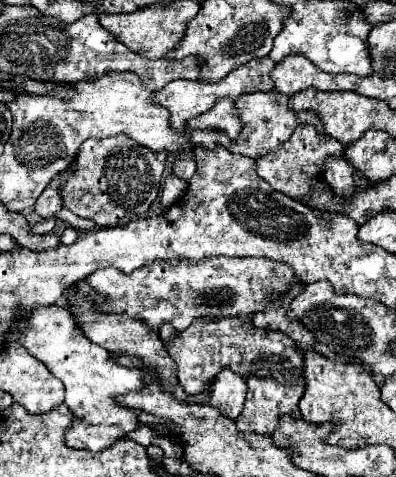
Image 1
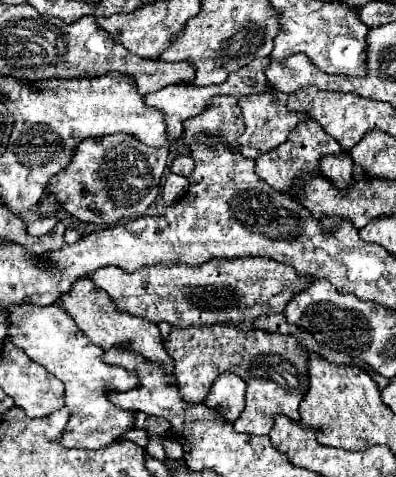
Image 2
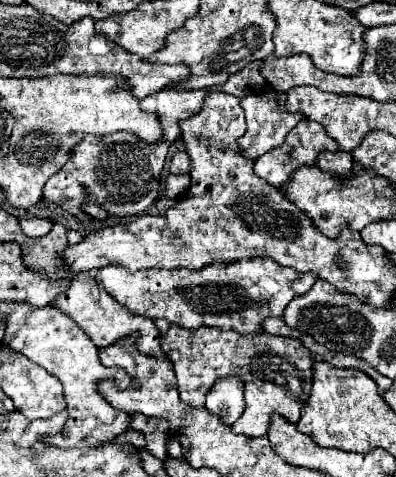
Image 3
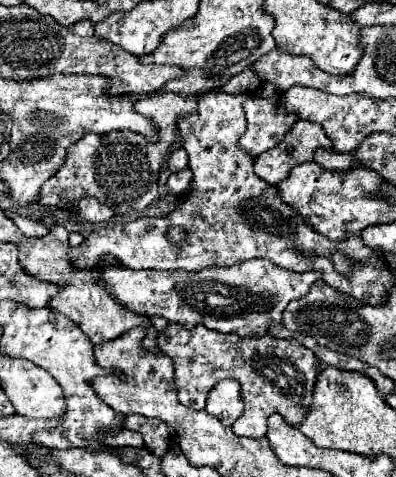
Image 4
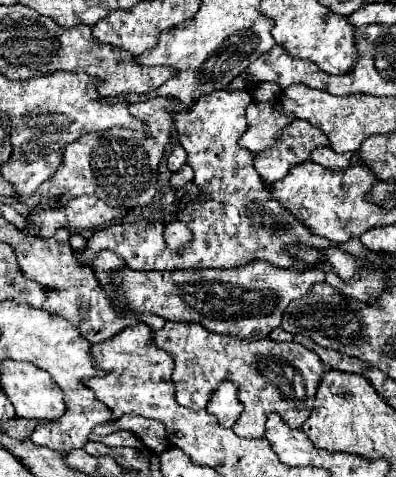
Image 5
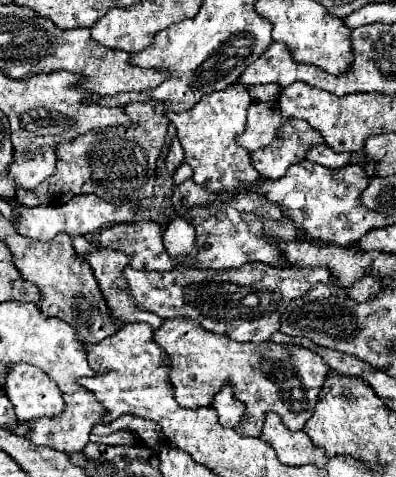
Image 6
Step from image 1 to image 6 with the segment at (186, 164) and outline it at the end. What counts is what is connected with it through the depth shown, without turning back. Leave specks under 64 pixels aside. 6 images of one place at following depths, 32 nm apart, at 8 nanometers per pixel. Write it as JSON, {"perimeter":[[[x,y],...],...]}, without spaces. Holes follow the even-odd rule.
{"perimeter":[[[172,138],[172,144],[170,144],[170,150],[166,154],[166,168],[170,172],[178,170],[178,166],[184,162],[184,150],[180,146],[180,140],[178,138]]]}

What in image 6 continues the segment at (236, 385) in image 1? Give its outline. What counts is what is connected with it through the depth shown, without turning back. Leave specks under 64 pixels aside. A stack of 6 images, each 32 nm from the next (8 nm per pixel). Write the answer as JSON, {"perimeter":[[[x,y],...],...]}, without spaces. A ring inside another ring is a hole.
{"perimeter":[[[224,386],[224,388],[216,394],[212,408],[218,412],[220,424],[222,424],[224,428],[236,428],[236,426],[240,426],[240,422],[242,422],[242,418],[244,418],[244,414],[246,414],[246,408],[240,404],[240,400],[234,398],[230,386]]]}

